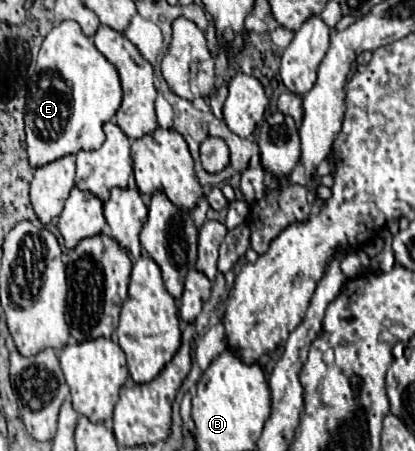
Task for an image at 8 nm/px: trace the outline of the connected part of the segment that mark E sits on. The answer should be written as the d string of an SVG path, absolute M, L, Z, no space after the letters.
M75 22L57 24L43 40L37 56L37 78L29 82L25 106L27 158L33 170L47 166L79 150L97 150L103 140L103 124L121 106L119 74L95 48Z

